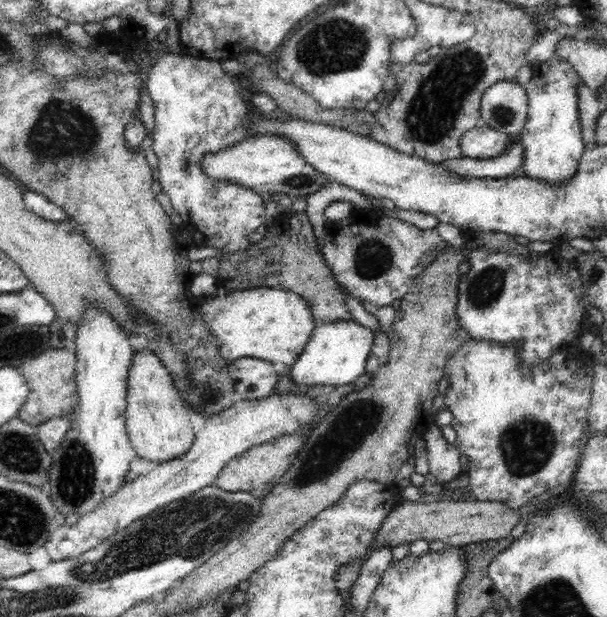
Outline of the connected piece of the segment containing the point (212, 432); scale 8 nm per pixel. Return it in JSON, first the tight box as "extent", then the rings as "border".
{"extent":[44,392,318,562],"border":[[[273,392],[263,399],[238,401],[237,404],[208,416],[203,429],[196,433],[191,447],[182,456],[157,464],[149,473],[139,475],[131,482],[125,482],[110,498],[103,500],[94,510],[91,510],[91,513],[85,513],[83,517],[79,518],[75,525],[71,525],[71,527],[65,524],[53,526],[51,535],[44,545],[45,549],[51,556],[52,562],[78,557],[86,553],[89,549],[93,549],[109,539],[117,531],[129,528],[139,518],[146,517],[155,509],[159,509],[159,507],[172,501],[184,499],[190,493],[195,493],[207,486],[215,485],[218,473],[229,460],[232,460],[240,453],[246,452],[254,445],[265,443],[283,434],[293,433],[300,428],[301,424],[313,420],[317,412],[318,405],[306,395],[300,393],[278,395]]]}

